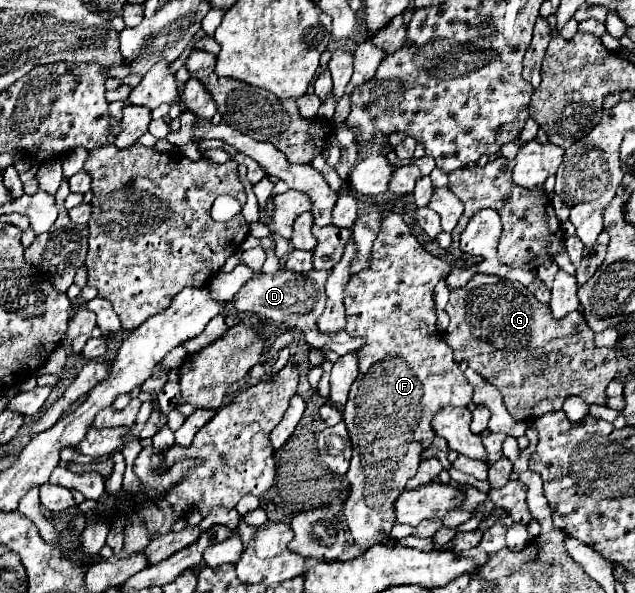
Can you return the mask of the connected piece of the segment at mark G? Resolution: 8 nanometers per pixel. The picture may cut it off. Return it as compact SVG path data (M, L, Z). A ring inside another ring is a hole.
M481 273L473 275L467 287L451 291L445 311L451 317L451 323L445 331L445 341L455 351L455 359L467 361L473 371L501 391L505 407L513 419L537 419L549 411L559 411L565 397L569 396L580 396L587 403L606 404L605 390L617 373L615 351L609 347L587 349L589 337L593 337L593 333L579 311L573 311L563 319L551 319L547 305L539 303L521 283Z

